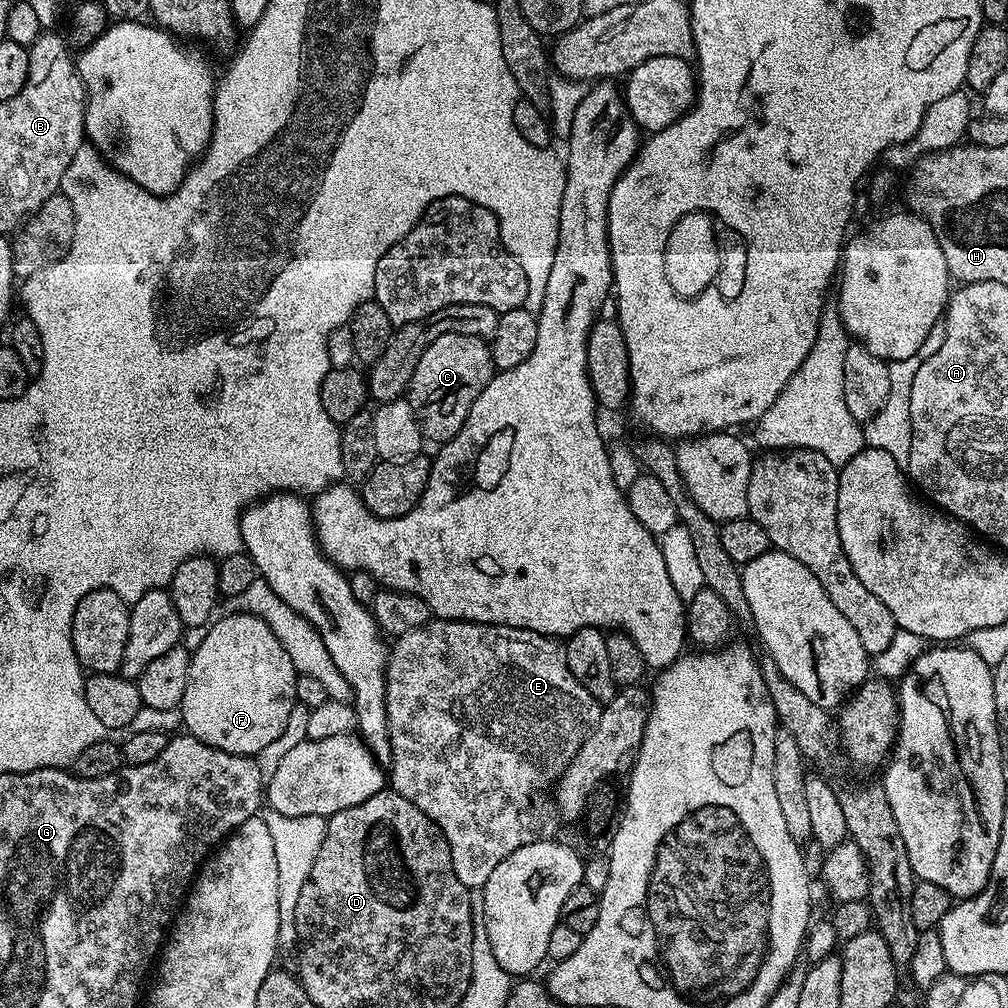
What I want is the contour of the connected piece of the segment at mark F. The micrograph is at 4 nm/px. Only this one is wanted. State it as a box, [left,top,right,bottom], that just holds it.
[178,612,298,758]

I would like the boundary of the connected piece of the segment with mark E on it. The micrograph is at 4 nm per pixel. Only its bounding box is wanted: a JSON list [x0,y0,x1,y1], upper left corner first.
[386,618,602,890]

